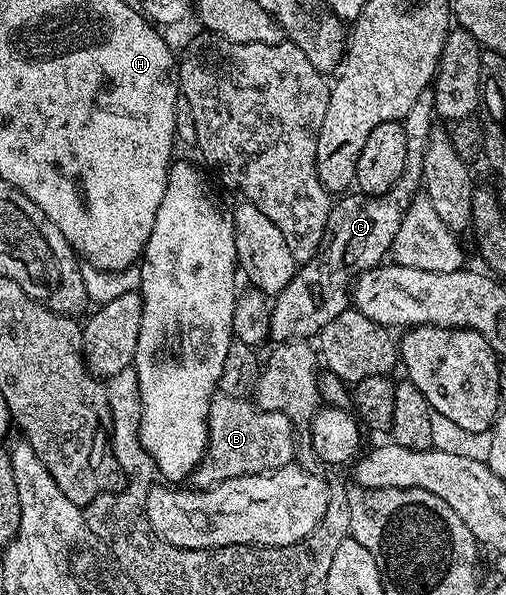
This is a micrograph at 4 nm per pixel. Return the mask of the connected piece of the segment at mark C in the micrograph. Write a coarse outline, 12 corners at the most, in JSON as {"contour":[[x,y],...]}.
{"contour":[[432,88],[401,126],[407,163],[378,197],[334,204],[315,264],[269,310],[270,342],[316,338],[351,279],[386,260],[418,192]]}

